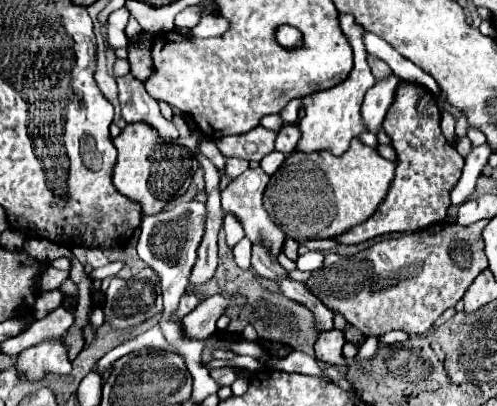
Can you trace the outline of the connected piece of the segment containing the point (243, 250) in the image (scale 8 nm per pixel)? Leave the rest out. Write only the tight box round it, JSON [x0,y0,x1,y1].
[232,237,252,269]

